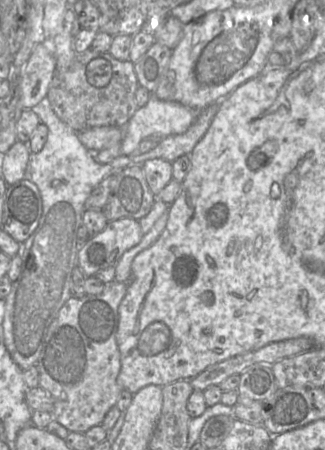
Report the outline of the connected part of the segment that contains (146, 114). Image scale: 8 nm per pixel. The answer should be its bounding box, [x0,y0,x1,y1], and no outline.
[122,93,202,155]

